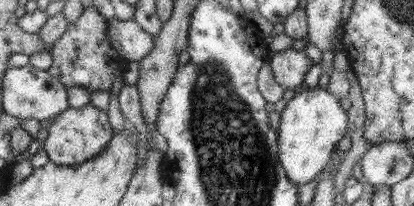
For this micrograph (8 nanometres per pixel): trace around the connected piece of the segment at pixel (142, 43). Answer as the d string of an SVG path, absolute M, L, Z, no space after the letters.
M113 17L108 22L108 42L127 61L140 62L156 42L133 19Z

